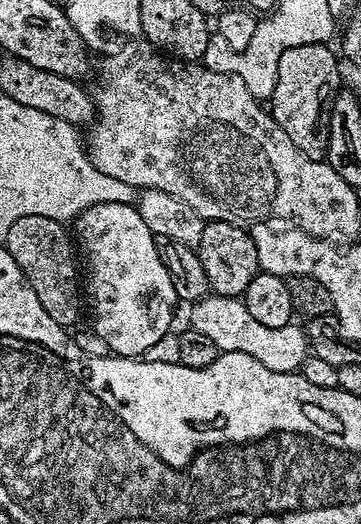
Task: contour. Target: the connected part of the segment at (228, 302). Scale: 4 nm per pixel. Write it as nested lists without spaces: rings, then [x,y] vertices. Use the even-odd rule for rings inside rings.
[[[209,295],[191,306],[192,321],[190,327],[194,331],[202,331],[220,348],[221,353],[241,353],[250,355],[250,359],[258,359],[262,367],[270,367],[270,371],[279,373],[295,373],[310,355],[308,334],[296,323],[286,327],[266,327],[258,323],[250,311],[246,311],[243,300],[239,297],[218,297]]]

